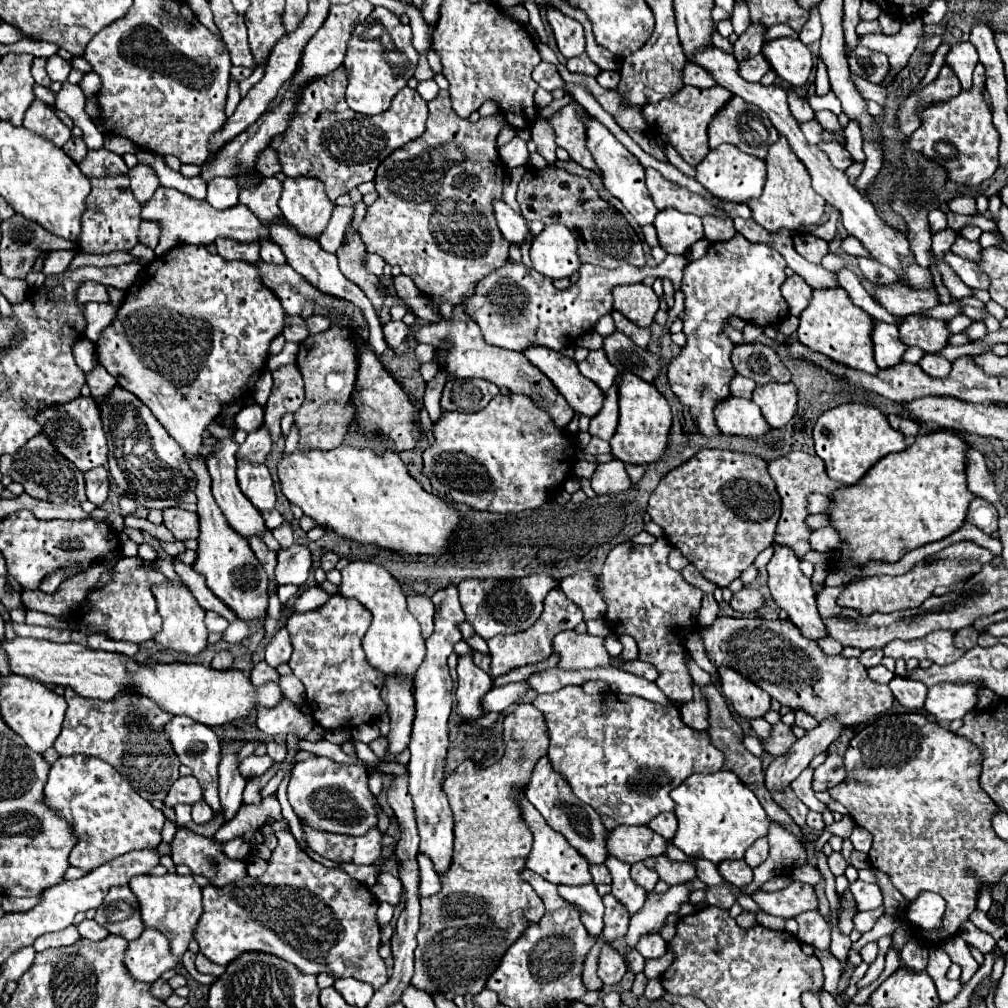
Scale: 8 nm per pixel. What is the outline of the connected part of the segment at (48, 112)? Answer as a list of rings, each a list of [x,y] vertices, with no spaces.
[[[33,100],[27,114],[25,114],[25,120],[23,120],[23,126],[45,136],[47,140],[55,142],[57,146],[63,146],[69,138],[71,138],[71,128],[67,128],[55,114],[55,108],[51,108],[49,104],[41,102],[41,100]]]

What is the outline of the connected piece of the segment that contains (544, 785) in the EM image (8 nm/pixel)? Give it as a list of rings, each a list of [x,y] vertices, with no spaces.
[[[541,758],[535,766],[531,784],[527,788],[527,798],[529,802],[541,812],[541,816],[547,820],[547,824],[563,834],[567,838],[567,842],[589,862],[589,864],[603,864],[607,858],[607,830],[599,818],[599,814],[585,802],[581,802],[577,796],[573,796],[573,792],[569,790],[569,784],[563,782],[561,776],[553,774],[553,768],[549,766],[549,758]]]

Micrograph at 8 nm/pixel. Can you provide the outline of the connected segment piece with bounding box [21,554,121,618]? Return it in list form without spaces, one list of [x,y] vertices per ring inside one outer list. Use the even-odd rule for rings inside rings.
[[[109,554],[109,558],[105,558],[105,562],[101,562],[101,566],[93,566],[93,570],[89,570],[89,574],[79,574],[79,576],[73,576],[69,578],[67,582],[63,582],[57,590],[57,594],[49,596],[49,594],[43,594],[41,590],[25,590],[21,594],[21,600],[23,600],[23,606],[29,608],[29,610],[39,610],[39,612],[47,612],[47,614],[53,614],[53,616],[67,616],[71,614],[79,602],[85,600],[85,590],[89,586],[93,586],[101,572],[105,572],[107,568],[113,568],[113,564],[121,558],[121,554]]]

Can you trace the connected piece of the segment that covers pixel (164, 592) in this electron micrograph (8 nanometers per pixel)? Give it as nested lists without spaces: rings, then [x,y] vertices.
[[[165,580],[161,584],[153,584],[151,592],[157,600],[157,610],[163,618],[163,626],[161,632],[157,632],[153,638],[155,642],[159,642],[161,646],[165,646],[167,650],[179,652],[179,654],[201,654],[207,646],[207,628],[205,628],[205,610],[201,610],[201,606],[197,606],[197,602],[193,602],[193,596],[189,594],[189,590],[185,590],[183,584],[179,584],[177,580]]]

